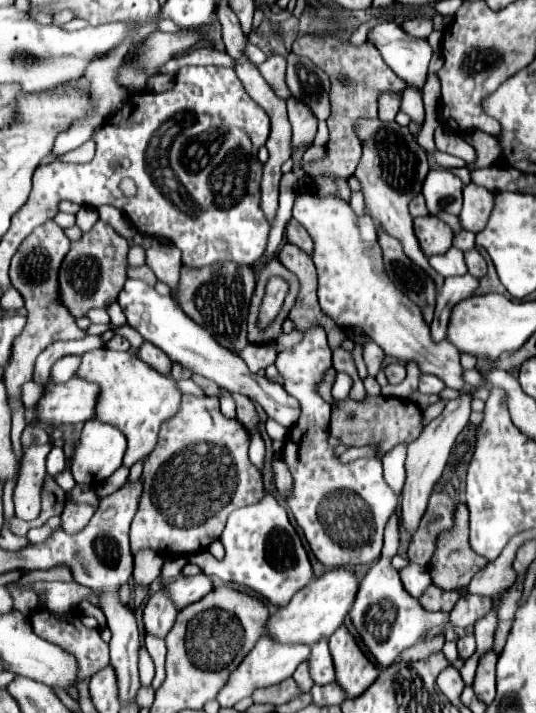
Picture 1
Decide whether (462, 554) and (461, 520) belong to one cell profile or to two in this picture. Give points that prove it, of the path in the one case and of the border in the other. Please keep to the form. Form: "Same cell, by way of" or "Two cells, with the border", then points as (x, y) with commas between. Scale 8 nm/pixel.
Same cell, by way of (461, 537)

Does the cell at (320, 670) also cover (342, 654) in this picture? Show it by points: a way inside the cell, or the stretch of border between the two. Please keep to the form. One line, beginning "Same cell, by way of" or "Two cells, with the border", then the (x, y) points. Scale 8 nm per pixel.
Two cells, with the border (328, 640), (329, 651), (331, 652), (331, 657), (333, 658), (336, 673), (336, 681)

